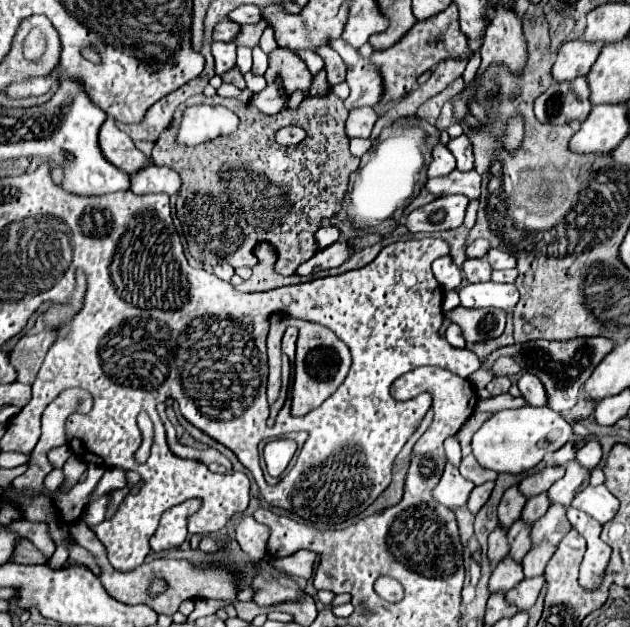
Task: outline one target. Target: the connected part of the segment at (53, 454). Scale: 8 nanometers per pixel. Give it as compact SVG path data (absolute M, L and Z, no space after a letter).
M67 444L53 448L47 457L54 468L62 468L65 461L71 456L71 450Z

